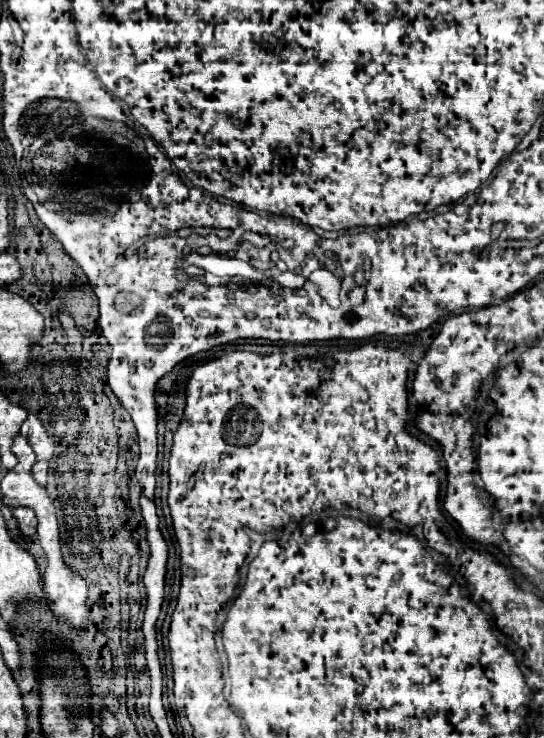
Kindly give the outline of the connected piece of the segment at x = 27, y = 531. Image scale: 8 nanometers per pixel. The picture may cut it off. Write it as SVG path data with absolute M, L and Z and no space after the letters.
M18 507L18 509L12 509L12 515L18 521L18 531L24 537L32 537L36 533L36 517L32 515L32 511L28 511L26 507Z

